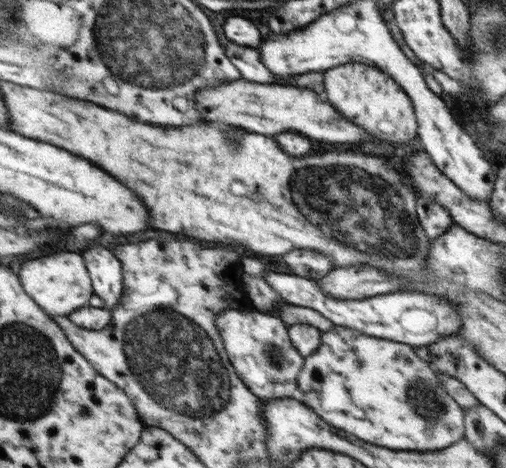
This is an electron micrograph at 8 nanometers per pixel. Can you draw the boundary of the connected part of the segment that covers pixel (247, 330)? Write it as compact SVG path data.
M229 308L216 316L216 326L223 338L224 352L236 375L259 398L265 401L290 397L298 386L304 357L288 336L288 327L275 313Z

